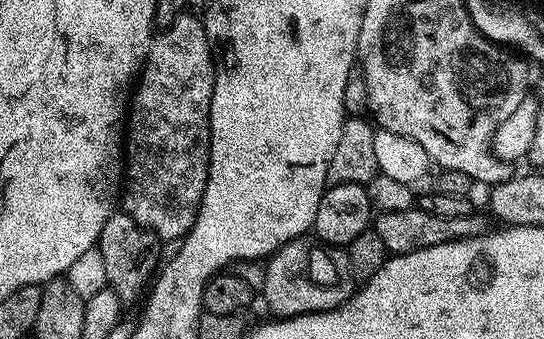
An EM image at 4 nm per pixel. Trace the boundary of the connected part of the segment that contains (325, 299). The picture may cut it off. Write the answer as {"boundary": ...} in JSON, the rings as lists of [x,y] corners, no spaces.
{"boundary":[[[308,235],[286,243],[267,258],[267,265],[268,270],[264,273],[264,301],[272,312],[269,314],[280,319],[337,309],[354,292],[354,278],[347,252],[335,245],[325,245],[323,241]]]}

